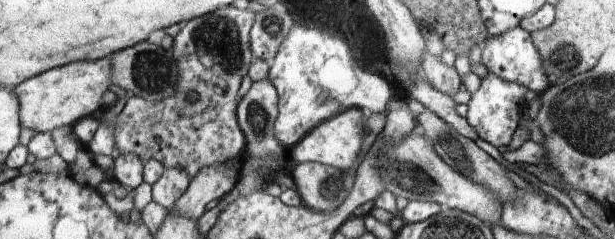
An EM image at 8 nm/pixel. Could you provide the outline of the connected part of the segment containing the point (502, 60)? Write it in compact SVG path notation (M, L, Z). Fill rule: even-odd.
M521 26L503 33L499 37L488 38L482 46L481 61L487 69L497 73L499 77L503 77L507 81L521 83L521 85L525 85L536 92L537 95L542 94L552 86L551 81L549 81L549 75L547 75L547 69L545 69L543 53L539 51L533 39L533 34L525 31Z

